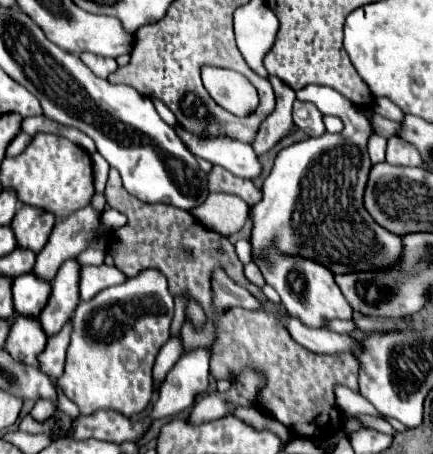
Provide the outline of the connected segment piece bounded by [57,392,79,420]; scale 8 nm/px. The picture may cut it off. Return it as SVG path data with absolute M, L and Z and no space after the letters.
M59 392L59 406L57 406L57 410L61 410L61 412L65 412L67 416L71 416L73 420L79 416L79 410L75 408L75 404L71 402L71 400L67 400L61 392Z

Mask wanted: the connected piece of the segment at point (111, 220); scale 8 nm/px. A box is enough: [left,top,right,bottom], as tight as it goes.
[101,208,127,230]

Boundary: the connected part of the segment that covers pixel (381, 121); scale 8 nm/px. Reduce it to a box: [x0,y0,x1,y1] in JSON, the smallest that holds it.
[371,114,399,138]

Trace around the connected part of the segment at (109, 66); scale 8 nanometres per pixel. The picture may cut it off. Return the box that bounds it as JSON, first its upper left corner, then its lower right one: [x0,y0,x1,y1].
[79,52,117,78]

